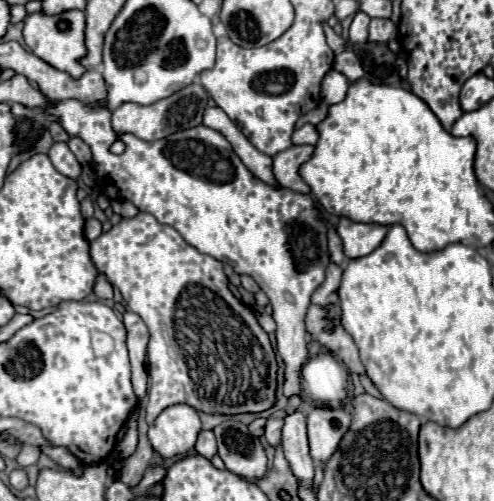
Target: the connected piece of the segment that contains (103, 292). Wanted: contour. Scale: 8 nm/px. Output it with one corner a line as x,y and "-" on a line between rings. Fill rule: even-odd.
99,274
99,278
97,278
97,282
95,282
93,292
95,292
95,296
101,298
101,300
113,298
113,288
111,288
111,284
105,280
105,276
101,276
101,274

